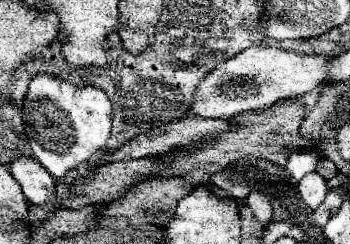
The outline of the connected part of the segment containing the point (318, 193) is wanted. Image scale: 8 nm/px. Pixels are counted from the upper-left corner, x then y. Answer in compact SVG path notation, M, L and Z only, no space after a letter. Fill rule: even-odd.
M314 171L314 173L304 175L298 181L298 191L306 205L320 205L328 193L328 187L326 187L326 181Z

